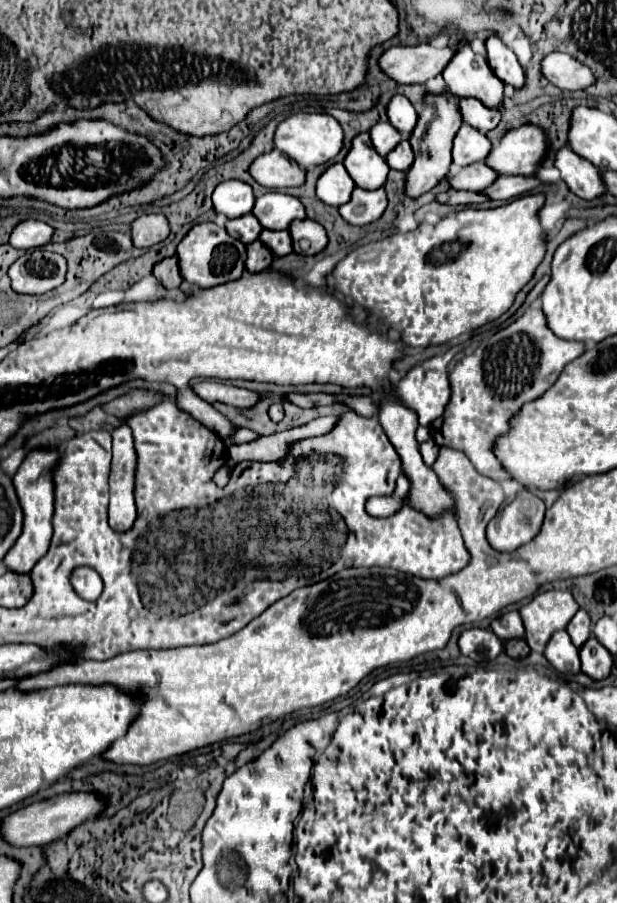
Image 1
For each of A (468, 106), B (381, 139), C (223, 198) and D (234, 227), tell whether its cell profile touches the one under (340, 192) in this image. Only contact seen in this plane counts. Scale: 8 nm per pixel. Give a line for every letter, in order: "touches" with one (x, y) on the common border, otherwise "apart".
A: apart
B: apart
C: apart
D: apart

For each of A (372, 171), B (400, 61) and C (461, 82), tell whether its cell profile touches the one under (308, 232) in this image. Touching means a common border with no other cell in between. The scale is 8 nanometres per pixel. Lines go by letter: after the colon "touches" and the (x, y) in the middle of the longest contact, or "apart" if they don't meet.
A: apart
B: apart
C: apart

